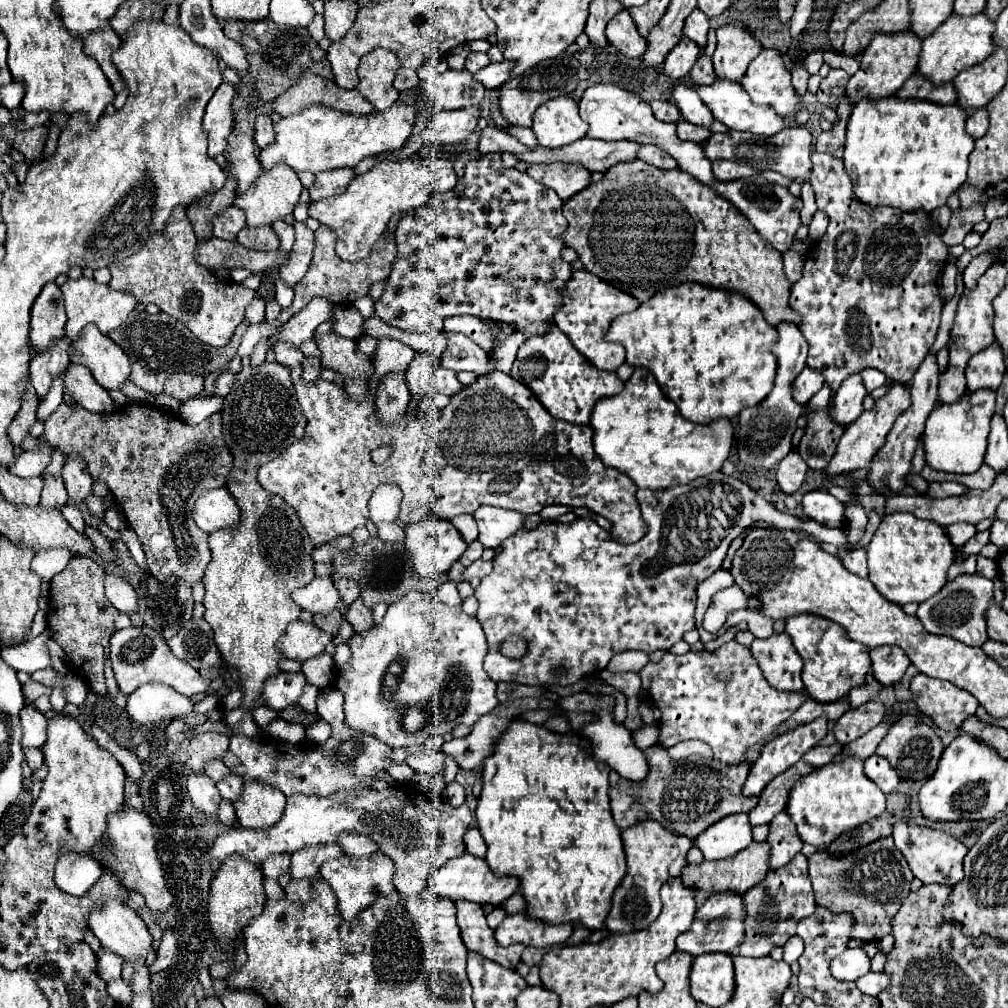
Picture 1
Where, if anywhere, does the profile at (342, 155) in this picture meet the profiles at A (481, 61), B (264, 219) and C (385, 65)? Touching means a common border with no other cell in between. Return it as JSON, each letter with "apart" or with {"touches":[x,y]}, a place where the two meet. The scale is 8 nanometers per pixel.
{"A":"apart","B":{"touches":[281,164]},"C":{"touches":[387,107]}}

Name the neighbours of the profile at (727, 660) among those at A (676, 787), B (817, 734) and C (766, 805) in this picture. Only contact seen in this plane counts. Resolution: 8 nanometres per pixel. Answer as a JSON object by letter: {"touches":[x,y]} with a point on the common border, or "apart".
{"A":{"touches":[724,763]},"B":{"touches":[769,739]},"C":"apart"}

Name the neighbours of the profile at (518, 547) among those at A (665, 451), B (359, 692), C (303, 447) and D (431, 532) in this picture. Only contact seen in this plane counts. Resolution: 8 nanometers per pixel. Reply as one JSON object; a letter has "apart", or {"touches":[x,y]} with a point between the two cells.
{"A":{"touches":[679,484]},"B":{"touches":[487,651]},"C":{"touches":[643,521]},"D":"apart"}

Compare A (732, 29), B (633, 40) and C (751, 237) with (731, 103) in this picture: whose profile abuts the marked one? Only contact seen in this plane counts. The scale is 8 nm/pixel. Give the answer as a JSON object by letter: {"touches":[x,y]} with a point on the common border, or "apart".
{"A":{"touches":[728,79]},"B":"apart","C":"apart"}

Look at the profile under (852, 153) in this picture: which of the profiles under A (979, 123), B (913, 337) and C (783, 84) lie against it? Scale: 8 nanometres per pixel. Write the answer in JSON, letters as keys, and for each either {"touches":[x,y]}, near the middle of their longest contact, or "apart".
{"A":{"touches":[966,129]},"B":{"touches":[869,203]},"C":"apart"}

